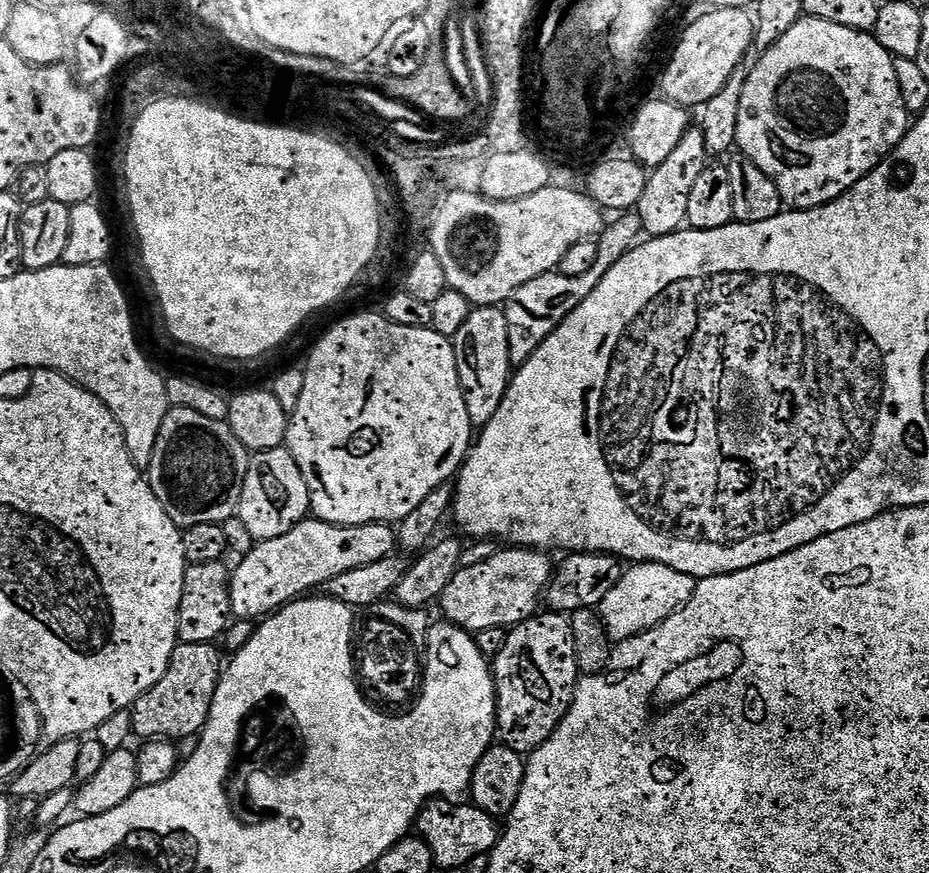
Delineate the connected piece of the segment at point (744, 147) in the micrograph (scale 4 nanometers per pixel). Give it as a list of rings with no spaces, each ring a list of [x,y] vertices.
[[[804,16],[796,24],[790,27],[790,30],[786,31],[782,37],[778,38],[776,42],[765,52],[759,53],[756,65],[753,68],[753,72],[746,79],[745,88],[742,90],[741,104],[738,106],[738,118],[737,118],[737,132],[735,147],[739,149],[743,155],[747,156],[750,162],[754,162],[754,166],[758,166],[758,170],[762,170],[762,174],[766,174],[769,178],[775,182],[778,186],[778,194],[780,195],[781,201],[789,209],[792,210],[803,210],[805,208],[820,208],[824,204],[829,204],[831,200],[837,200],[840,195],[844,192],[850,191],[856,183],[861,180],[864,176],[870,175],[872,171],[877,168],[884,160],[887,160],[888,156],[898,146],[898,142],[902,142],[902,138],[908,132],[910,127],[910,113],[908,107],[902,102],[902,94],[898,90],[898,74],[894,70],[894,58],[891,56],[884,47],[876,41],[875,35],[867,32],[859,32],[858,30],[850,30],[846,26],[834,26],[834,22],[822,22],[822,18],[810,18]]]

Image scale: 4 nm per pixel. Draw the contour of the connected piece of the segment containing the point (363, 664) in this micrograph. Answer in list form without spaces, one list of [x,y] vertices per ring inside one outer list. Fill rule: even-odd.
[[[372,620],[365,626],[356,648],[356,668],[360,671],[358,680],[365,697],[377,705],[407,705],[417,695],[422,680],[422,660],[416,657],[411,638],[388,620]]]

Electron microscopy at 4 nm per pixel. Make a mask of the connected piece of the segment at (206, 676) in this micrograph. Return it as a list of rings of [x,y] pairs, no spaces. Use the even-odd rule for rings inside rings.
[[[177,643],[170,658],[166,674],[142,698],[138,698],[132,712],[132,730],[141,741],[167,740],[181,742],[187,736],[195,737],[204,731],[210,706],[214,702],[214,690],[218,690],[222,660],[221,649],[215,643]]]

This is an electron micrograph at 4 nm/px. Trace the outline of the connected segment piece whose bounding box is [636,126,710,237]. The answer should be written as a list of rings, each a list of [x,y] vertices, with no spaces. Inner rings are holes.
[[[694,126],[685,132],[668,158],[649,173],[642,198],[636,207],[641,229],[649,237],[668,236],[685,225],[688,217],[686,209],[689,194],[702,170],[707,167],[709,158],[703,132],[699,127]]]

